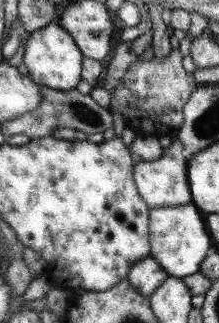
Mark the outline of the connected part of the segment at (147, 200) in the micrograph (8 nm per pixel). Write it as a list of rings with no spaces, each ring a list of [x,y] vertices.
[[[178,137],[171,138],[170,145],[163,149],[163,155],[150,162],[136,163],[135,183],[139,188],[144,203],[151,208],[183,206],[191,203],[190,184],[187,180],[187,157],[184,155],[184,147],[178,141]]]

